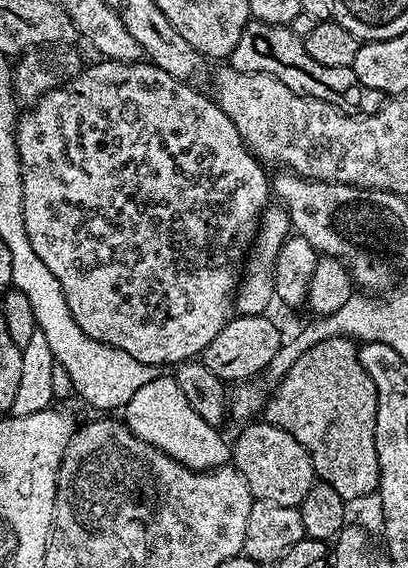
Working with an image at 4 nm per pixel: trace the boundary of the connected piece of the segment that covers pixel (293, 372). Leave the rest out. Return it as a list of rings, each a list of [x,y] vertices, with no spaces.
[[[347,337],[320,340],[320,344],[308,348],[308,352],[304,352],[304,356],[300,356],[294,361],[292,368],[288,368],[288,374],[278,380],[273,388],[275,388],[274,395],[271,398],[269,395],[264,402],[265,421],[271,422],[276,428],[284,428],[284,432],[288,432],[288,436],[296,436],[296,440],[300,440],[300,444],[304,444],[314,465],[315,475],[332,488],[336,488],[336,492],[340,492],[340,496],[346,503],[354,504],[357,498],[366,498],[369,494],[371,497],[377,491],[380,480],[380,460],[376,456],[376,384],[372,384],[372,376],[368,376],[368,372],[364,372],[364,364],[360,364],[358,346]]]

